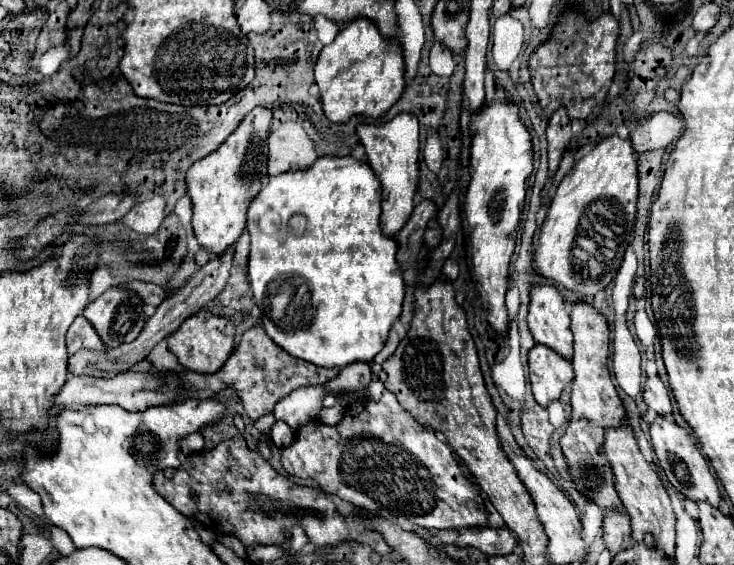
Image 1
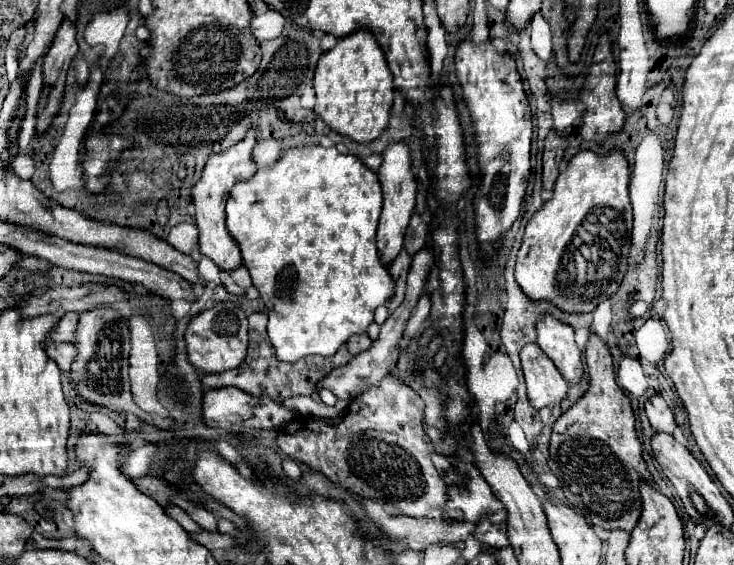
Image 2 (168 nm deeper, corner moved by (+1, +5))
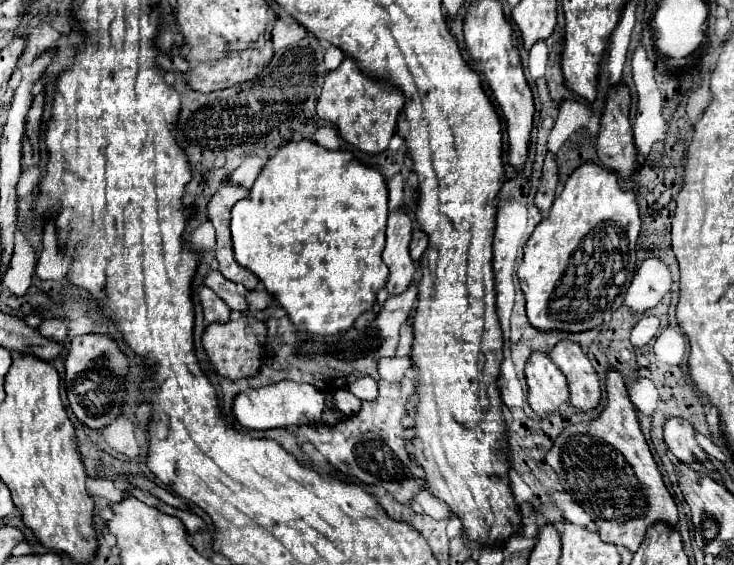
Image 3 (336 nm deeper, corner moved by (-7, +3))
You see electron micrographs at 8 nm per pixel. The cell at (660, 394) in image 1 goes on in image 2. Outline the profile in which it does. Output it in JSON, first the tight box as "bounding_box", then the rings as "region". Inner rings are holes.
{"bounding_box":[645,393,675,433],"region":[[[661,393],[653,395],[651,399],[647,399],[645,411],[647,411],[649,423],[651,423],[651,427],[655,431],[673,433],[673,429],[675,429],[675,415],[673,415],[673,409],[669,407],[669,403],[665,401],[665,397]]]}

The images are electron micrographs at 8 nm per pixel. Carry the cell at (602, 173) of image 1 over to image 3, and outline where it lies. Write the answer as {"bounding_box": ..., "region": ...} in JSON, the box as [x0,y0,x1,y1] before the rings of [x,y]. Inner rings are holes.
{"bounding_box":[517,163,641,333],"region":[[[585,163],[581,165],[565,183],[561,195],[555,199],[549,215],[535,227],[535,231],[531,233],[529,241],[525,243],[525,249],[523,249],[523,263],[519,265],[517,269],[517,277],[519,277],[519,287],[525,295],[525,301],[527,301],[527,319],[529,323],[539,329],[539,331],[565,331],[565,333],[579,333],[579,331],[589,331],[593,329],[595,325],[601,325],[603,323],[603,313],[605,309],[609,311],[615,311],[621,307],[623,303],[623,295],[627,291],[627,287],[631,285],[631,279],[633,279],[633,273],[635,273],[635,263],[637,263],[637,249],[635,249],[635,243],[637,243],[637,237],[639,237],[639,227],[641,227],[641,219],[639,219],[639,209],[637,209],[637,199],[635,199],[635,193],[633,191],[623,191],[619,187],[619,181],[617,181],[617,175],[607,171],[605,167],[599,167],[595,163]]]}

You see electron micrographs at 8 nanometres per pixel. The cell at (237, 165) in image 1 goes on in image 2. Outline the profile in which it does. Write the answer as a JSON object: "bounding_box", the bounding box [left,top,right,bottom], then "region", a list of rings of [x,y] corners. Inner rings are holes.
{"bounding_box":[191,127,259,269],"region":[[[253,127],[249,129],[247,137],[229,147],[227,151],[215,153],[207,157],[207,163],[203,167],[201,179],[195,183],[191,191],[191,199],[195,205],[195,223],[199,227],[199,249],[203,255],[207,255],[219,269],[235,269],[241,265],[241,251],[235,239],[231,239],[225,223],[225,203],[229,197],[229,191],[235,183],[247,181],[257,173],[257,165],[253,161],[253,149],[257,145],[257,133],[259,129]]]}

